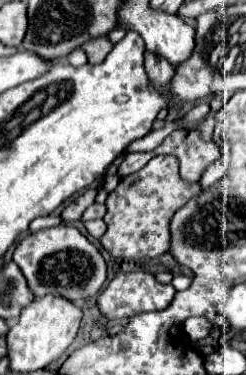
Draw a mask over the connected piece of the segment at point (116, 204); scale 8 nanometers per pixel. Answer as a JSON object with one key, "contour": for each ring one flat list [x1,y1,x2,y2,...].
{"contour":[[155,156,147,166,143,166,143,170,121,178,119,186,109,192,109,198,105,202,107,214,103,218,107,232,99,238,99,242,105,250,109,250,111,256,121,260,147,260,169,252,169,222,173,214,181,206,185,206,187,200,201,194,199,184,183,184,183,180,179,180,177,164,179,162,175,160,175,156]]}

